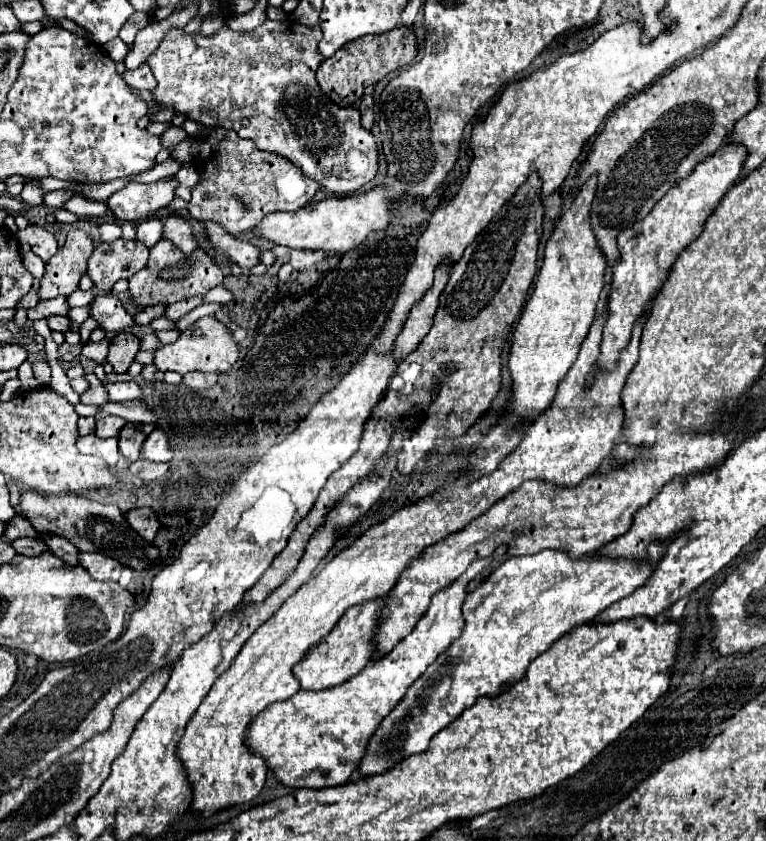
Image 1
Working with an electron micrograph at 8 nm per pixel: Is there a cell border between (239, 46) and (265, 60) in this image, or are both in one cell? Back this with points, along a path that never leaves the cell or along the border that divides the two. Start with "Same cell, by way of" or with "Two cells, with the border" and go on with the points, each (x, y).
Same cell, by way of (252, 57)

